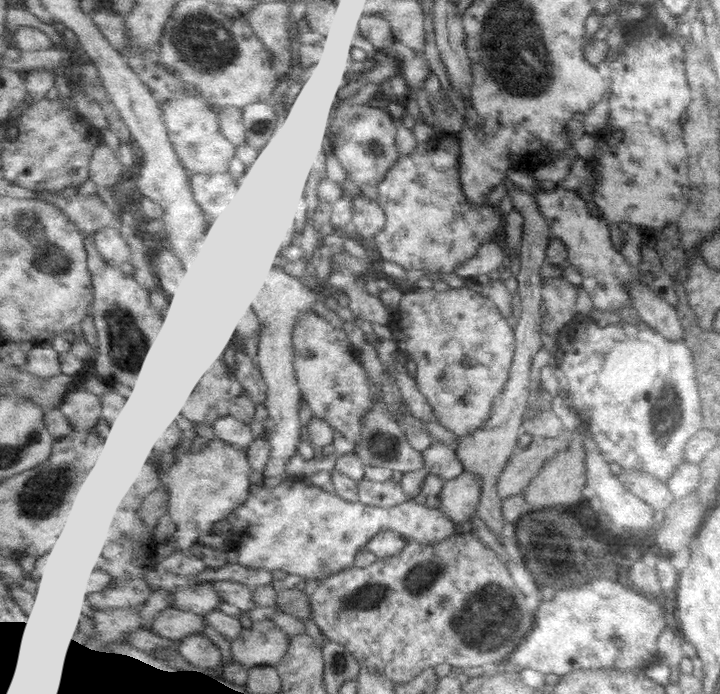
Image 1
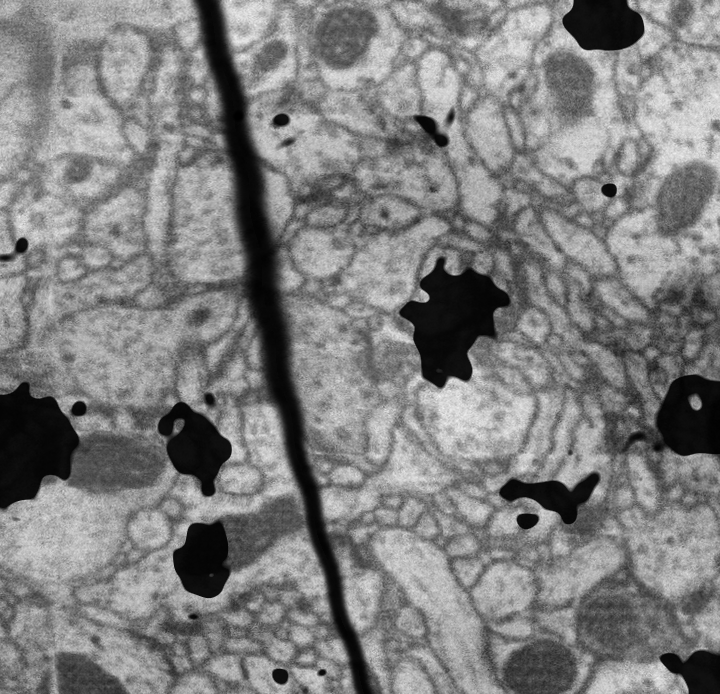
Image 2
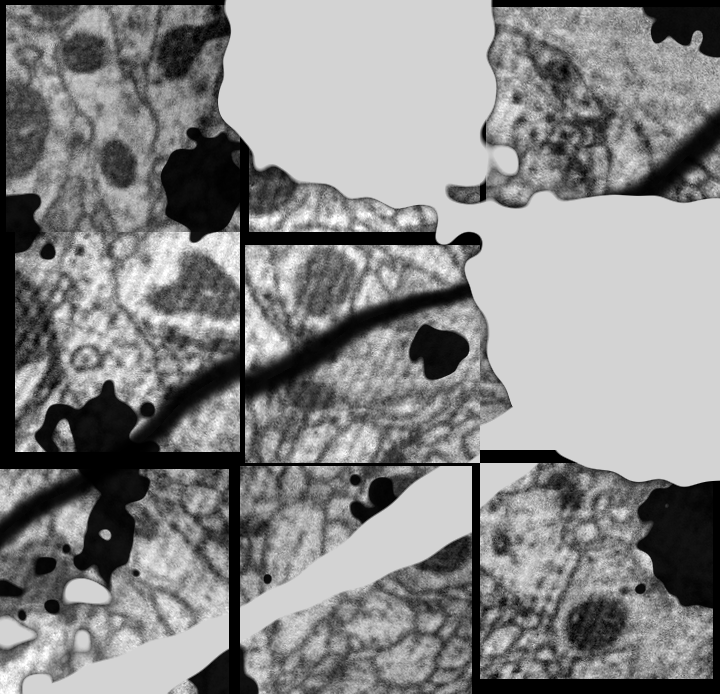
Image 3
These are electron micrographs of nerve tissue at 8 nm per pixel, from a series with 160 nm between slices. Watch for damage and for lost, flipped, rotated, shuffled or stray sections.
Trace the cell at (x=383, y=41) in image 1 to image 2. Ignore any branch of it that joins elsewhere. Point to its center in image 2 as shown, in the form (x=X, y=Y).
(x=481, y=194)

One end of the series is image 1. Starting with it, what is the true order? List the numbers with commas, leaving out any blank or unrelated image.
1, 2, 3

